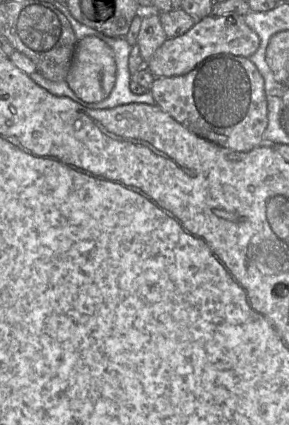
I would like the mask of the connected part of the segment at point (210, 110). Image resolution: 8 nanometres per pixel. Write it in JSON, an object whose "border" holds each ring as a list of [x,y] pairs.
{"border":[[[211,55],[184,75],[155,77],[150,93],[156,105],[189,131],[218,146],[247,152],[264,144],[268,105],[264,78],[248,58]]]}

